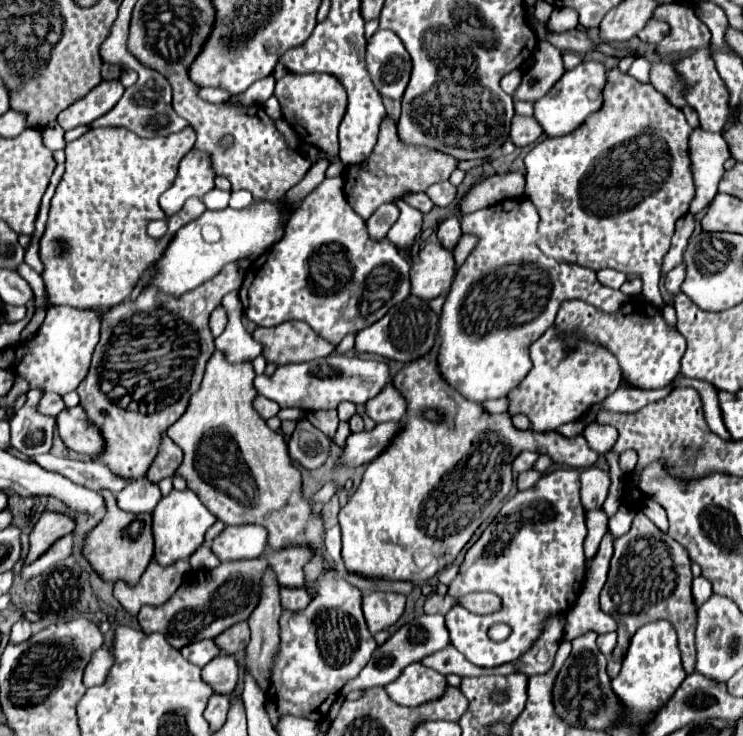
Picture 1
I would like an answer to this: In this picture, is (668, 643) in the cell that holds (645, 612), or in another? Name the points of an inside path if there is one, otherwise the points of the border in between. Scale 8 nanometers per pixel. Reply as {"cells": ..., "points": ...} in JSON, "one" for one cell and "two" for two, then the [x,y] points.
{"cells":"two","points":[[621,662],[626,655],[632,636],[644,624],[658,620],[668,620],[676,629],[681,659],[687,675]]}

